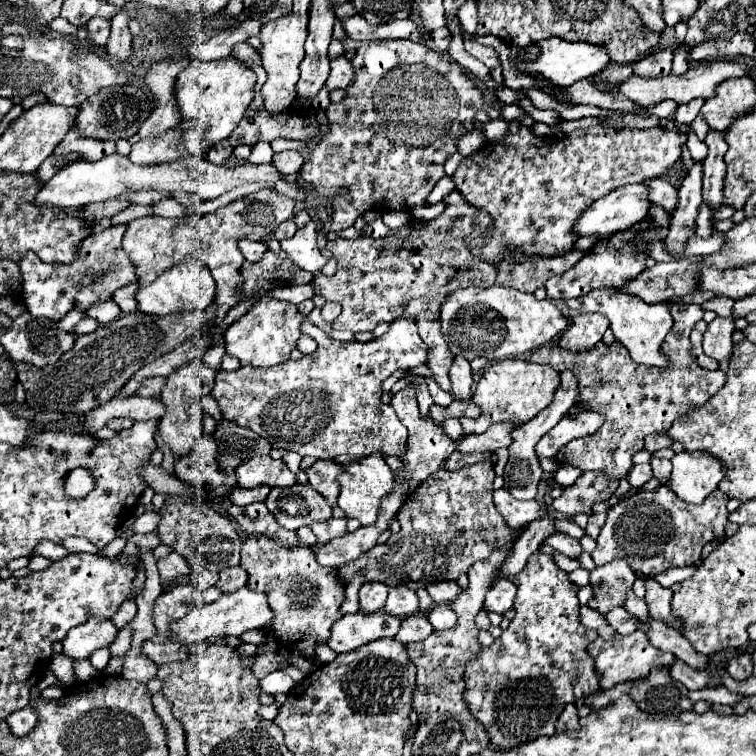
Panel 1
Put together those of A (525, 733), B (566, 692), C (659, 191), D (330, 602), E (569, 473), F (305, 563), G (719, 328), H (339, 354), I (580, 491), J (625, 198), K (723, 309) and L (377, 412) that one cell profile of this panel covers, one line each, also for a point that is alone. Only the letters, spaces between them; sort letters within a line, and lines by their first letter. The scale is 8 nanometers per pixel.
A B
C
D F
E
G
H L
I
J
K

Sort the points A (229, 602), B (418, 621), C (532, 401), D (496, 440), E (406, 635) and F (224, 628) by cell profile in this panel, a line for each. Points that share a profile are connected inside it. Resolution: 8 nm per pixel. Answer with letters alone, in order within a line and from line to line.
A F
B E
C
D

